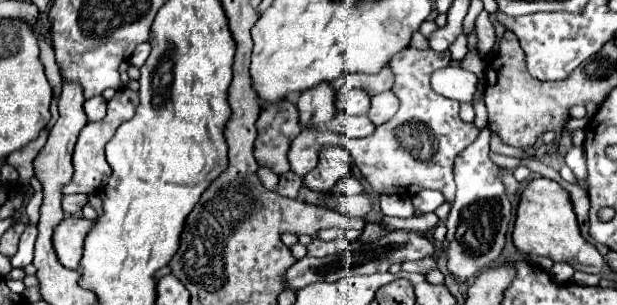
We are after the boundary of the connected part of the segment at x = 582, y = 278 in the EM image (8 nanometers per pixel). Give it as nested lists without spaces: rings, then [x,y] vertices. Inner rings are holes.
[[[576,271],[573,275],[572,282],[573,280],[576,285],[596,286],[598,285],[598,281],[600,281],[600,277],[598,277],[598,275],[588,275],[588,273],[580,273],[580,271]]]

